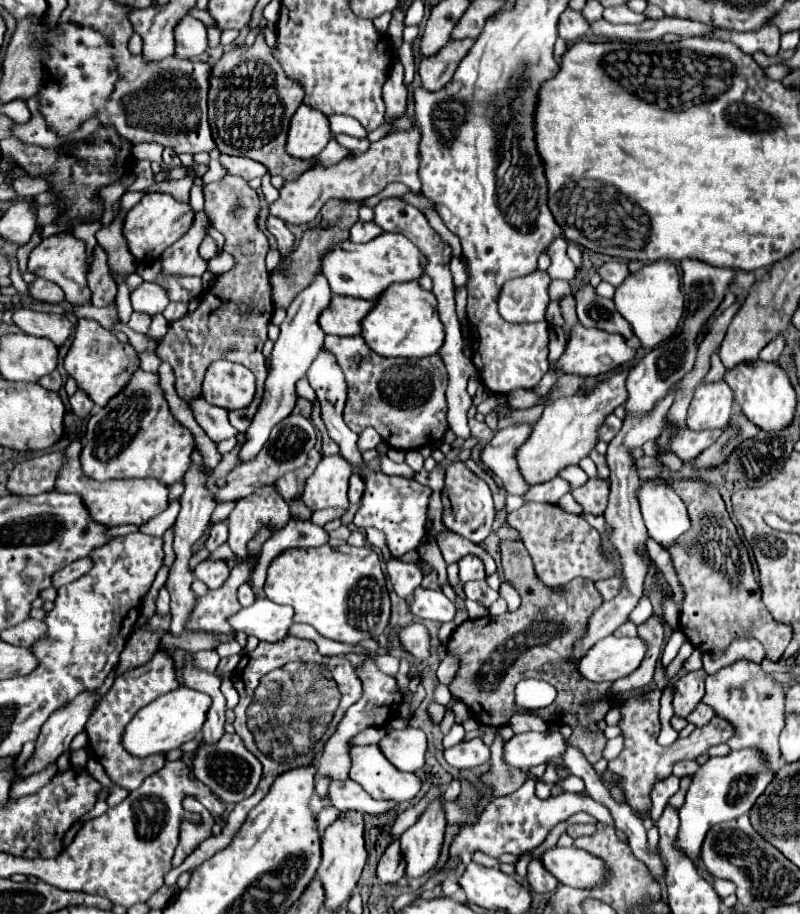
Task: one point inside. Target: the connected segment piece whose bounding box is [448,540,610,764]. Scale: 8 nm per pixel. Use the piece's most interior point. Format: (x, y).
(494, 655)

